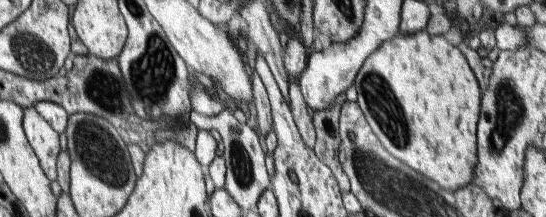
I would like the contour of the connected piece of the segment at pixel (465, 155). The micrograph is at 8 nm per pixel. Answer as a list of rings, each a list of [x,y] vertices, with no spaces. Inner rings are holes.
[[[417,31],[413,35],[395,33],[395,37],[383,39],[379,47],[365,57],[353,77],[353,87],[357,91],[355,105],[361,109],[371,133],[377,135],[377,141],[385,147],[385,151],[389,151],[405,167],[415,169],[415,173],[451,193],[475,183],[475,123],[481,91],[465,55],[457,47],[447,43],[441,35],[429,35],[427,31]]]

